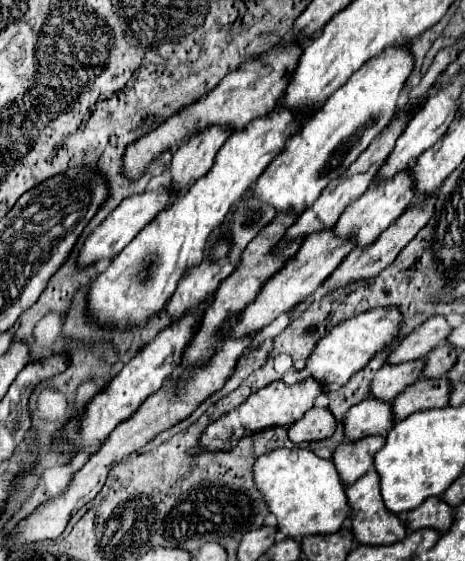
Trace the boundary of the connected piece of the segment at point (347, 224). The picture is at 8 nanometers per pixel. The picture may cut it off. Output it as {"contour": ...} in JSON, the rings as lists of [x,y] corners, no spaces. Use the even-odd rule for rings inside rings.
{"contour":[[[411,164],[403,170],[399,170],[391,180],[379,180],[375,186],[367,188],[367,192],[351,202],[345,212],[341,214],[339,222],[335,224],[335,232],[341,236],[349,236],[357,240],[357,246],[367,246],[379,238],[379,234],[389,228],[413,202],[415,196],[415,182],[411,180]]]}

